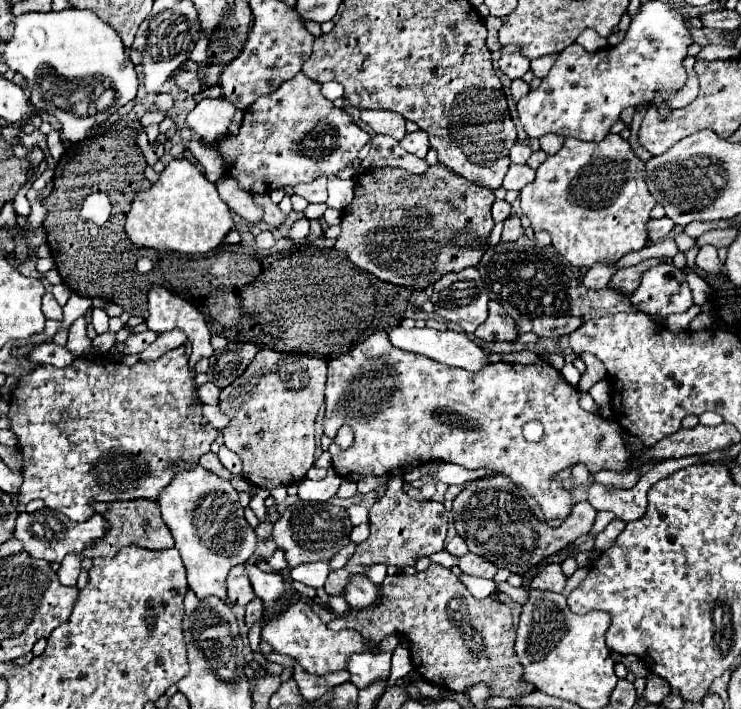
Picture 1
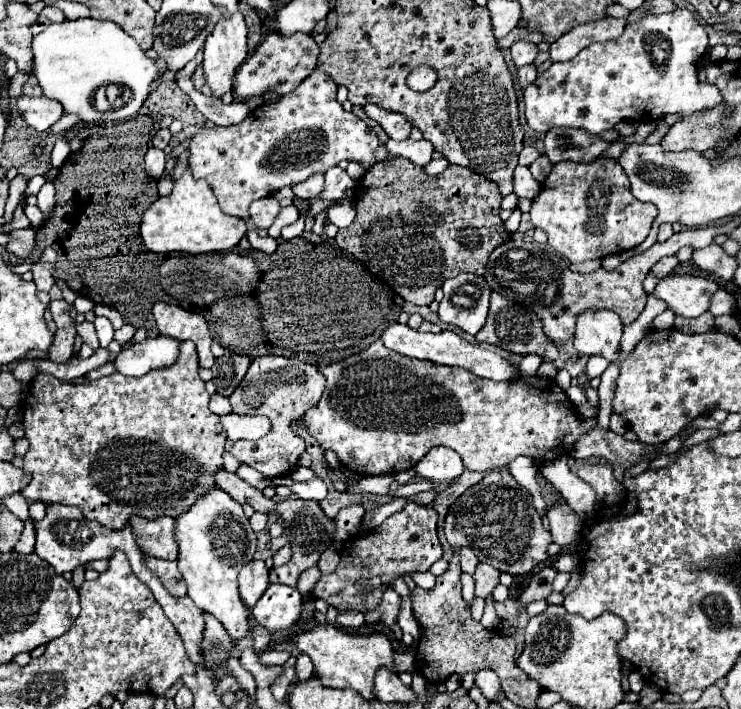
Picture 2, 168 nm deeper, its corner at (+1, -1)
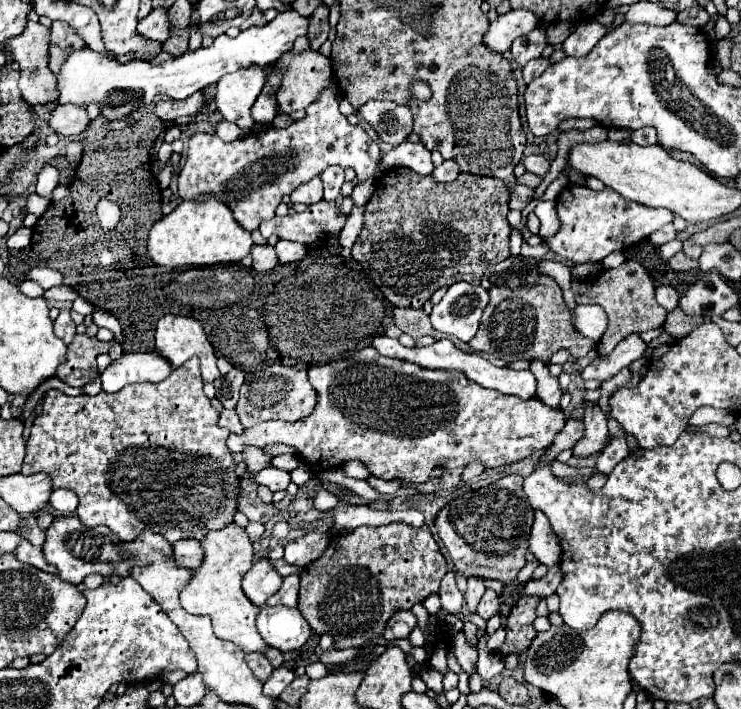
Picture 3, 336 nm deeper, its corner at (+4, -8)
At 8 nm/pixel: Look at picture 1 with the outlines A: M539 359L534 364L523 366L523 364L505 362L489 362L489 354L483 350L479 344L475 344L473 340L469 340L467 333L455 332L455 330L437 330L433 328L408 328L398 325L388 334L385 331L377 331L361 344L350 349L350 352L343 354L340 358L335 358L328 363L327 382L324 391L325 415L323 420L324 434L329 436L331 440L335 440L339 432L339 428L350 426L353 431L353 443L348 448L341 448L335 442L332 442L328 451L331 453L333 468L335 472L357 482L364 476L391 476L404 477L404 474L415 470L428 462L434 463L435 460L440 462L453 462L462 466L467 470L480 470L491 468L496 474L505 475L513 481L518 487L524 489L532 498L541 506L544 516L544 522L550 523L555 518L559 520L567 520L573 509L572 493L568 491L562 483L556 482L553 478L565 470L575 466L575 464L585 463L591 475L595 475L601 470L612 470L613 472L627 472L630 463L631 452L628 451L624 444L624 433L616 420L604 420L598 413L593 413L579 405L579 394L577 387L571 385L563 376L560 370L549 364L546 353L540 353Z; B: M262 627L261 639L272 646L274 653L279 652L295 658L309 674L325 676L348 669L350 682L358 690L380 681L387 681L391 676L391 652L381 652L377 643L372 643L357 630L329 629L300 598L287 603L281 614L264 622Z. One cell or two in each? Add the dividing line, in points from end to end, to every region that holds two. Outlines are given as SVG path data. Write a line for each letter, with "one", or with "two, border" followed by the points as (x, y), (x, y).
A: two, border (388, 334), (388, 339), (394, 347), (424, 355), (447, 365), (479, 371), (490, 363)
B: two, border (380, 651), (378, 654), (371, 654), (366, 651), (354, 654), (347, 661), (348, 668)

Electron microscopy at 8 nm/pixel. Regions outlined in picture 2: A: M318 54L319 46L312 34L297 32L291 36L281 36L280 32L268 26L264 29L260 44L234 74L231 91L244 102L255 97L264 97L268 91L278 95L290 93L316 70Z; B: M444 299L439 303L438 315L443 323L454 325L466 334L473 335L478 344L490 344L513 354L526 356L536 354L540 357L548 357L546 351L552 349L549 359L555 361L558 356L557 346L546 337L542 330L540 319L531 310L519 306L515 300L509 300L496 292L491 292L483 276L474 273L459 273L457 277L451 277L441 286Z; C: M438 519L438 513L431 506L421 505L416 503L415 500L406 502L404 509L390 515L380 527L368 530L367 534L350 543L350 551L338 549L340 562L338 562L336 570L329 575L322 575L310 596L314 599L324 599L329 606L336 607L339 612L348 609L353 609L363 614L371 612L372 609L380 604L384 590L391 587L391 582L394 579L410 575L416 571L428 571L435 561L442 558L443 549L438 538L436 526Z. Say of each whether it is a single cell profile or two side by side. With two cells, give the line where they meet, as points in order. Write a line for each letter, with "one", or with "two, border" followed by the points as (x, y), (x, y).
A: one
B: two, border (491, 292), (484, 324), (474, 335)
C: one

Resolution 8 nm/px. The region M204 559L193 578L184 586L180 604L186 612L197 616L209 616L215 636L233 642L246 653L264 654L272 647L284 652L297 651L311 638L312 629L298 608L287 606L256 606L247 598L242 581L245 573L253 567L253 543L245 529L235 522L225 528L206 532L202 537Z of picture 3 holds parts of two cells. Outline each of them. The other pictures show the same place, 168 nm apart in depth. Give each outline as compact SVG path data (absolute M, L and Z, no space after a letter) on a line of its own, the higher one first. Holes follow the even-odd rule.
M232 522L220 530L206 532L201 544L204 559L201 567L194 569L193 578L181 591L181 607L189 614L209 616L217 638L233 642L246 653L264 654L269 646L256 626L256 618L261 607L247 598L242 587L245 573L253 567L254 547L247 532Z
M282 605L262 606L256 626L265 643L282 653L299 650L312 635L309 623L298 608Z

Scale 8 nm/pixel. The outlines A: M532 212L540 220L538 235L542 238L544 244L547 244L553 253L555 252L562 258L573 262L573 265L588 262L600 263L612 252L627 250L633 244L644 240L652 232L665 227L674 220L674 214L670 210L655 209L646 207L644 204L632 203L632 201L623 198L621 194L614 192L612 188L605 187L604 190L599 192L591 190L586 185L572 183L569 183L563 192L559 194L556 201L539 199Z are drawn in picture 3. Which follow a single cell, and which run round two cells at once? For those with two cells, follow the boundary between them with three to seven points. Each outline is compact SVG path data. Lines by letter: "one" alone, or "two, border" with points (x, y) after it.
A: two, border (556, 201), (555, 209), (560, 220), (560, 227), (543, 241)

